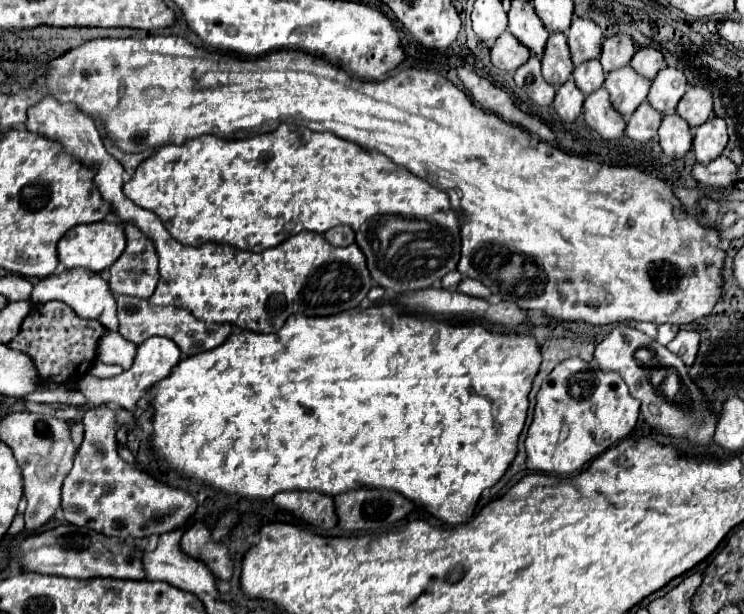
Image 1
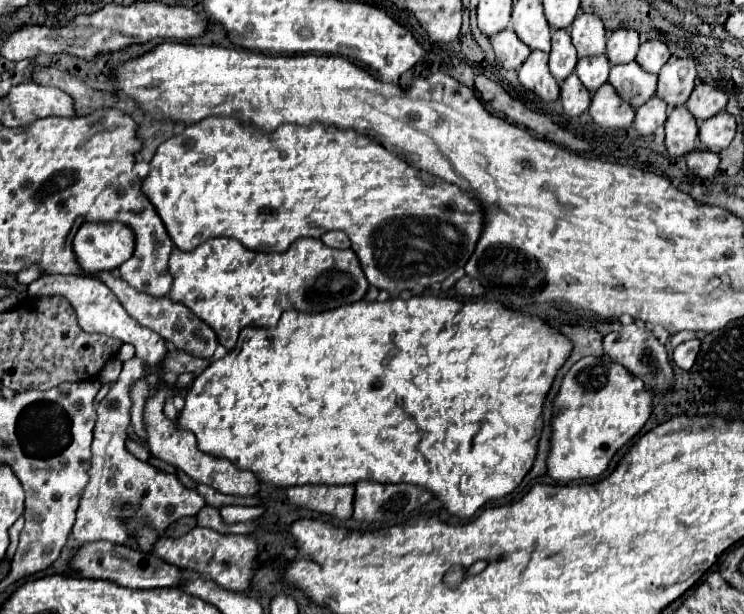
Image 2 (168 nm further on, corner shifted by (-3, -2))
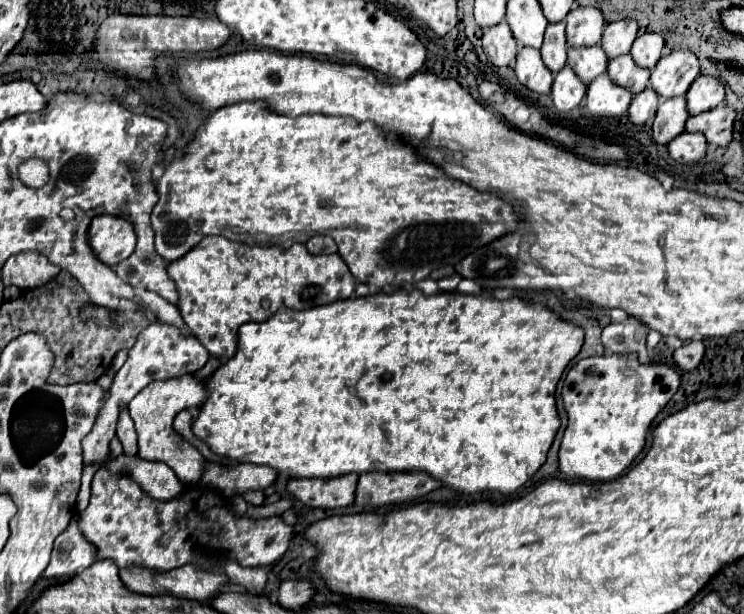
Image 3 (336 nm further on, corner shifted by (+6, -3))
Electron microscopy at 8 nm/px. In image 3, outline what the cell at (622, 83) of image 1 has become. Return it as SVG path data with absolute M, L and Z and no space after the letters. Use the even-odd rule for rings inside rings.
M630 53L610 59L608 75L614 83L620 83L620 87L628 87L634 95L644 91L650 83L650 69L638 67Z

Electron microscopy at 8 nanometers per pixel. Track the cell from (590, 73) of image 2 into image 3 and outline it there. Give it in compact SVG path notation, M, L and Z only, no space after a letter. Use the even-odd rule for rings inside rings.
M570 47L568 49L568 65L576 71L576 75L588 85L594 77L606 71L608 57L602 47Z

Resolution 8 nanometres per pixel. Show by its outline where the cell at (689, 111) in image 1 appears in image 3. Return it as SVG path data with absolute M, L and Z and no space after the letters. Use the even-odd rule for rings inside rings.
M700 75L696 83L692 83L692 91L686 95L688 113L696 115L708 111L720 103L724 103L724 85L710 75Z

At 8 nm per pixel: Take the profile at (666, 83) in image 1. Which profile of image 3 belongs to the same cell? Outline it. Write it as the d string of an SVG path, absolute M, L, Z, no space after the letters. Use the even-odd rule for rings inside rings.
M676 49L676 51L670 51L668 55L664 55L656 63L656 67L652 69L650 87L662 99L670 99L670 97L686 95L688 87L692 85L692 81L698 75L700 75L698 57L692 51Z

